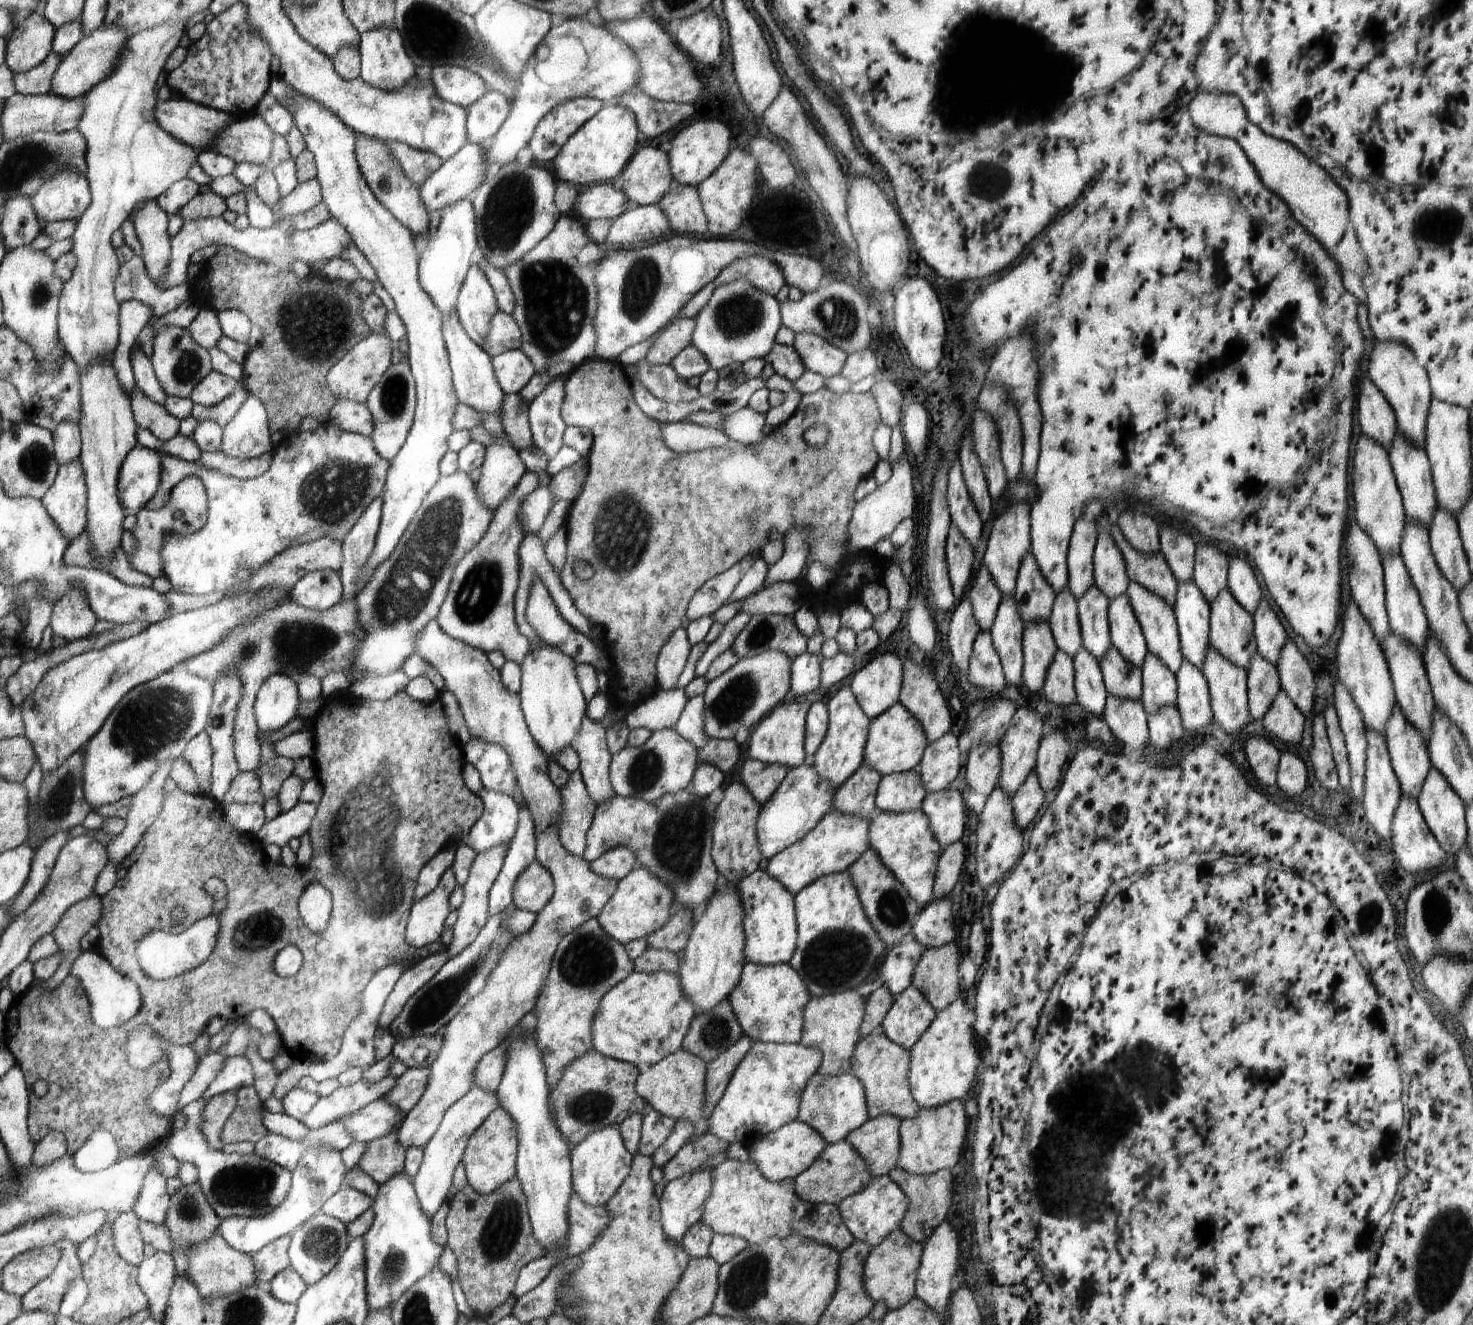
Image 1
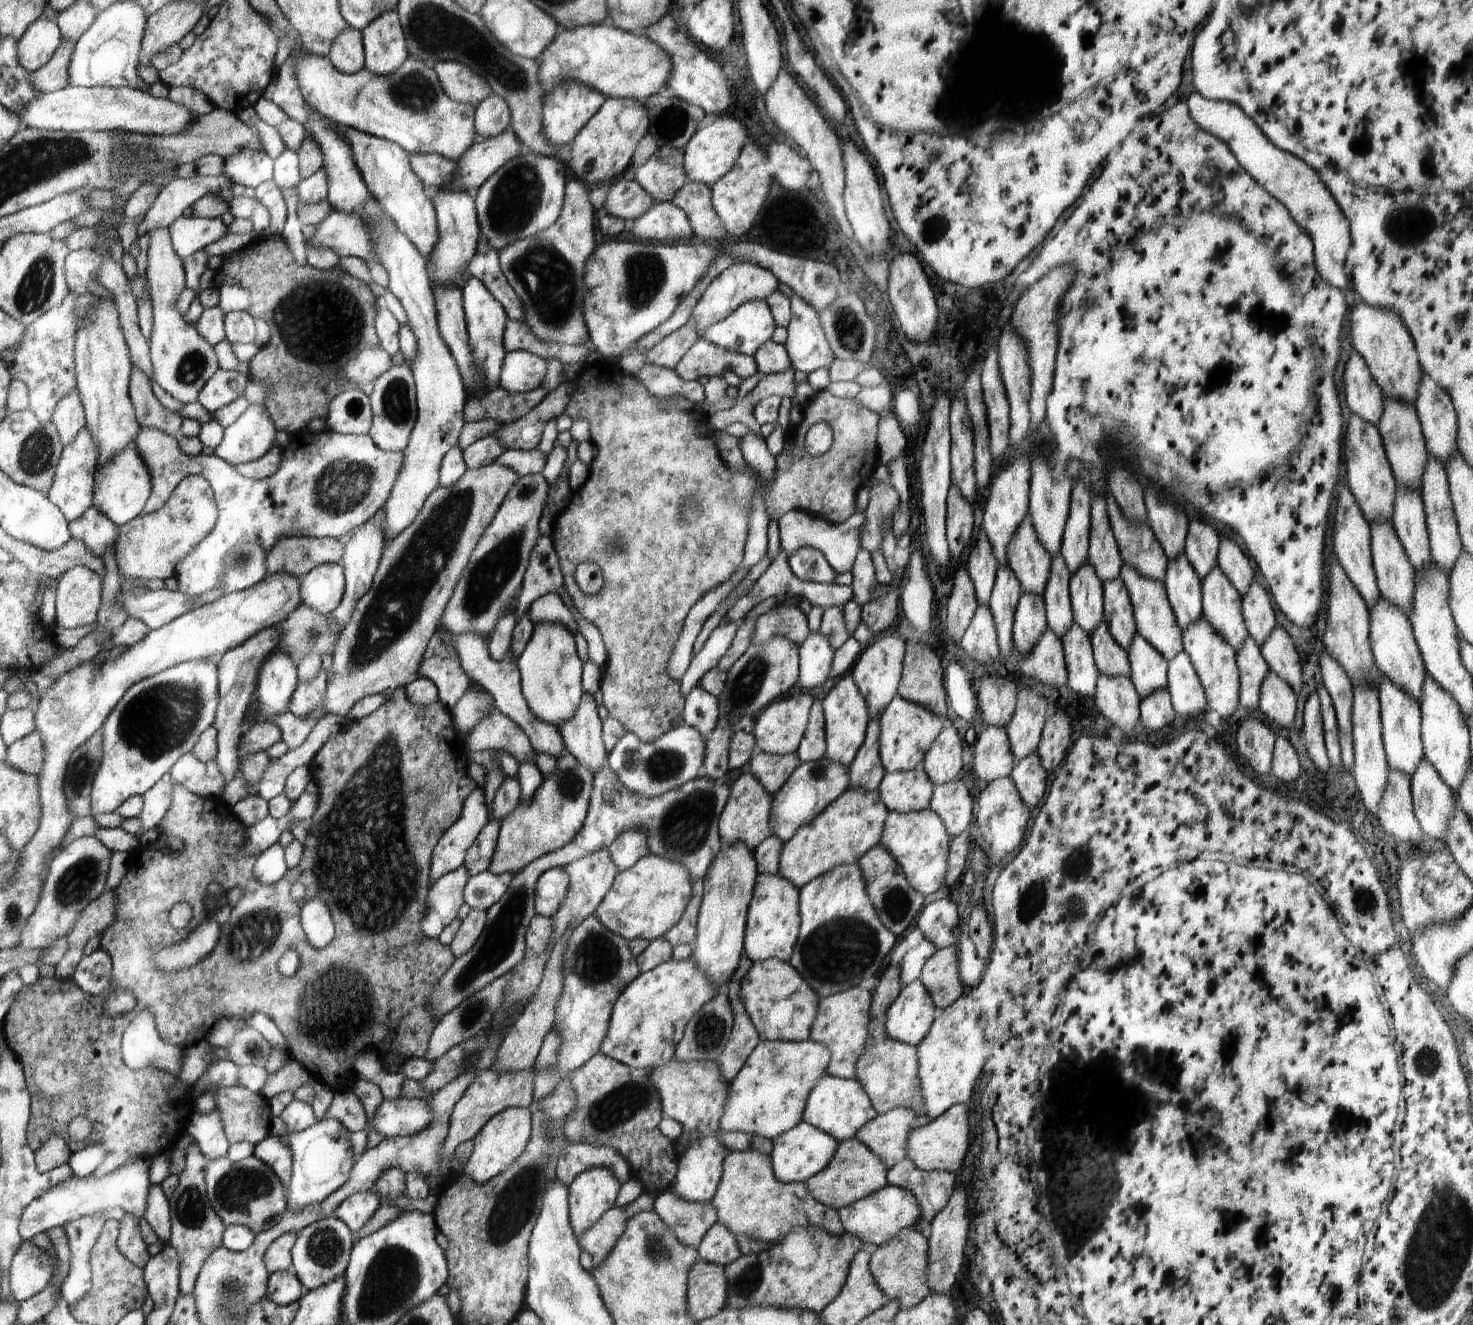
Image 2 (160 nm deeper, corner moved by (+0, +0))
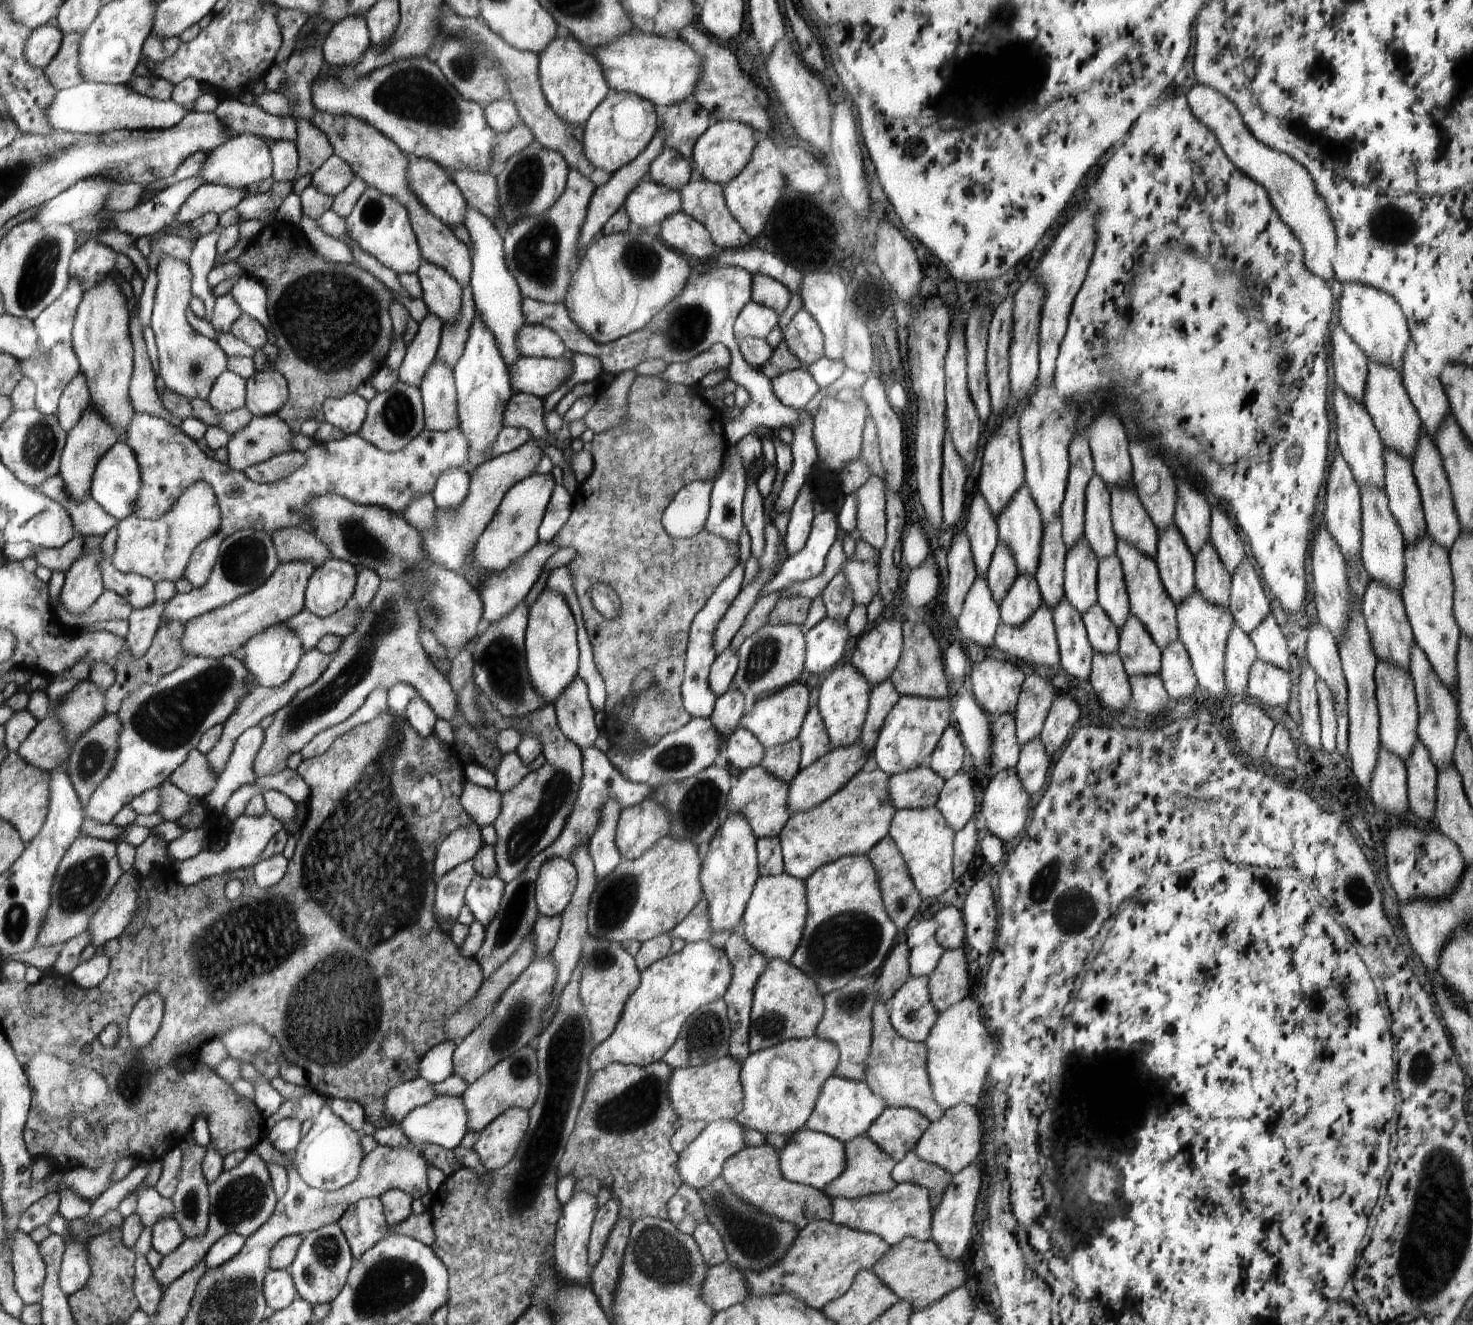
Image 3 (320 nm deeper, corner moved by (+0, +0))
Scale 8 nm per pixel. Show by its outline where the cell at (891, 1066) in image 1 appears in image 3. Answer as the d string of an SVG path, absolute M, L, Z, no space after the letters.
M877 999L878 1006L873 1006L874 1022L874 1058L870 1058L870 1078L865 1078L864 1082L878 1095L885 1098L888 1107L908 1107L920 1111L929 1122L940 1121L945 1111L935 1099L928 1073L928 1050L925 1043L916 1043L914 1040L904 1038L897 1033L890 1020L890 1010L888 1002Z

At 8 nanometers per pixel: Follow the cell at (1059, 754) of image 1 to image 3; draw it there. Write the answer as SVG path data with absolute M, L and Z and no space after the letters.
M1062 694L1053 700L1039 734L1050 757L1066 744L1068 734L1070 734L1070 730L1076 724L1079 716L1078 704L1070 696Z

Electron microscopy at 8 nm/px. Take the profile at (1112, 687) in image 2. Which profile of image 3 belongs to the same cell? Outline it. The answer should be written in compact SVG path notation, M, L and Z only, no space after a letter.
M1117 652L1111 655L1093 654L1087 684L1112 710L1123 710L1132 705L1129 676Z

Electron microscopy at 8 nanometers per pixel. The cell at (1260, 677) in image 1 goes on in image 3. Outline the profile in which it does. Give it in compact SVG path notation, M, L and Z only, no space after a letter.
M1232 623L1224 651L1224 676L1230 695L1240 698L1246 690L1251 664L1258 659L1257 650L1238 624Z

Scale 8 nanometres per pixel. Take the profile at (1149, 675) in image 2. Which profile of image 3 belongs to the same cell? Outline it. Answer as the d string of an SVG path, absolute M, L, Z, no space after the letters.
M1132 613L1119 630L1117 653L1129 677L1134 675L1158 675L1161 667L1161 648L1152 640L1145 625Z

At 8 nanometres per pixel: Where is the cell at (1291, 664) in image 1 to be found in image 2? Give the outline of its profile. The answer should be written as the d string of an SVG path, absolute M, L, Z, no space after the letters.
M1275 626L1259 647L1269 670L1285 680L1298 694L1303 684L1303 676L1301 662L1290 635L1283 627Z

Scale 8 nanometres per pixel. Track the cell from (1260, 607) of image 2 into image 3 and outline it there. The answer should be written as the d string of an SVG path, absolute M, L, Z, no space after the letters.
M1246 556L1231 575L1229 609L1235 623L1250 634L1270 613L1270 602L1260 578Z

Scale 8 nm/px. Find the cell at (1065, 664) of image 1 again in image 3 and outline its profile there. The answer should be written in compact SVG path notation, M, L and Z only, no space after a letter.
M1042 603L1032 616L1018 626L1000 623L994 644L1013 657L1028 664L1056 666L1060 660L1056 629L1049 606Z

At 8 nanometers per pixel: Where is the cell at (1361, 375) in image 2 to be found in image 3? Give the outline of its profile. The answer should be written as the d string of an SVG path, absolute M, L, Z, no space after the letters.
M1339 322L1329 335L1332 344L1332 362L1335 368L1335 384L1348 396L1354 397L1363 404L1369 358L1346 334Z

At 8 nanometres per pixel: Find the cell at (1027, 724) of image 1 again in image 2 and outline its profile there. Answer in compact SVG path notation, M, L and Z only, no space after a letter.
M1030 687L1017 692L1012 720L1006 730L1016 762L1038 750L1045 721L1050 714L1048 700L1038 696Z

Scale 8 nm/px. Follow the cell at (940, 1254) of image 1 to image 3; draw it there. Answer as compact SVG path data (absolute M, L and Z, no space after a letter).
M970 1163L960 1173L954 1174L944 1199L936 1206L933 1213L932 1240L940 1247L941 1253L953 1261L959 1260L960 1256L966 1252L972 1238L974 1210L976 1210L976 1198L982 1186L980 1184L982 1173L977 1164Z

